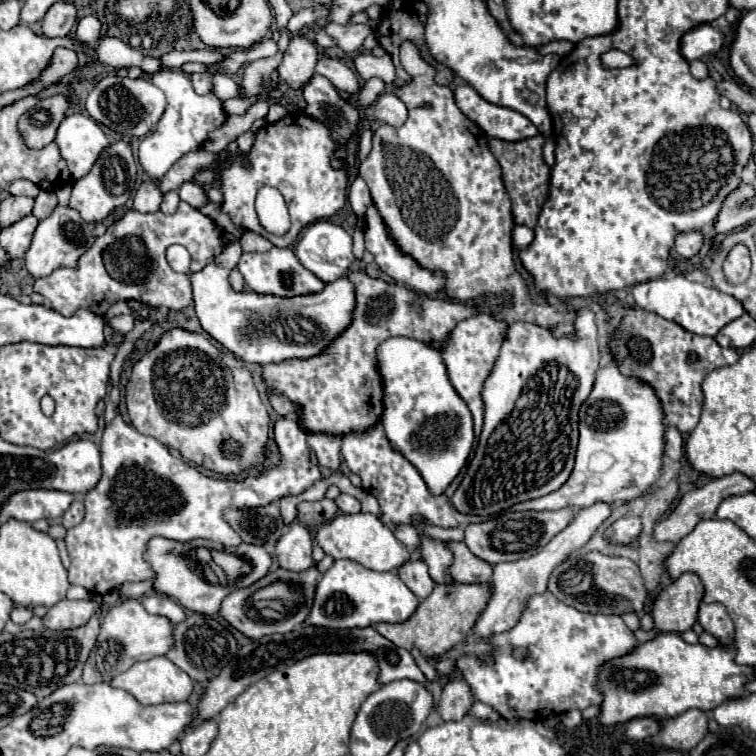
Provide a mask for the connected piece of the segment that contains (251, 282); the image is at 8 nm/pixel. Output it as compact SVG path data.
M271 248L269 252L263 252L263 254L243 252L241 260L237 264L237 270L243 274L249 290L253 290L257 294L293 298L293 296L301 296L301 294L317 294L325 288L325 284L313 272L303 268L303 264L297 260L297 256L293 254L291 248Z

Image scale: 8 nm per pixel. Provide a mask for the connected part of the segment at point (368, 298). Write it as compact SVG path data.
M349 272L347 278L357 290L353 324L319 356L263 366L267 388L285 394L299 406L301 428L307 432L347 434L351 430L363 432L371 428L383 414L383 386L377 372L375 348L393 336L407 336L441 348L449 330L475 314L469 306L443 298L427 298L401 284L369 278L365 272Z

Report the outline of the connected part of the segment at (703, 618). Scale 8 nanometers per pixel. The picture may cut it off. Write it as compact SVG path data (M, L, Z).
M701 602L699 604L699 624L713 634L715 638L719 638L721 644L731 646L735 642L735 626L733 620L729 618L725 606L721 606L719 602Z

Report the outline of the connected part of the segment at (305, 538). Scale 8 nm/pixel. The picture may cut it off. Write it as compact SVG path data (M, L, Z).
M293 522L289 526L289 532L285 532L277 546L275 546L275 558L279 560L279 566L293 572L303 572L309 566L313 566L313 536L307 526Z

